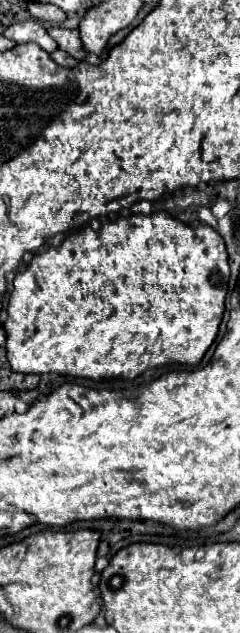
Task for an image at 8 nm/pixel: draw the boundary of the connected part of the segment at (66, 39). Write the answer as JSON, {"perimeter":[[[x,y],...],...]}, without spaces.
{"perimeter":[[[54,26],[48,30],[50,36],[58,42],[58,48],[68,52],[70,56],[74,56],[76,60],[86,60],[86,50],[82,46],[82,40],[80,40],[80,34],[78,30],[68,30],[68,28],[60,28],[60,26]]]}

